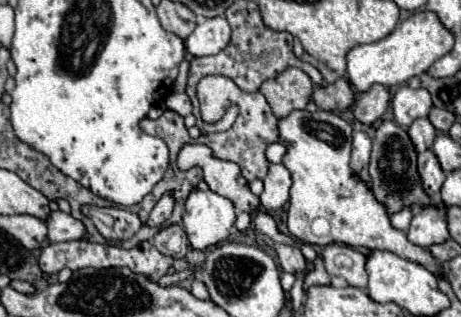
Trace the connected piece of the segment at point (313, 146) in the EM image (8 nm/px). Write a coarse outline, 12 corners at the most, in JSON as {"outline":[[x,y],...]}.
{"outline":[[332,111],[278,119],[292,175],[288,229],[392,251],[438,277],[354,173]]}

